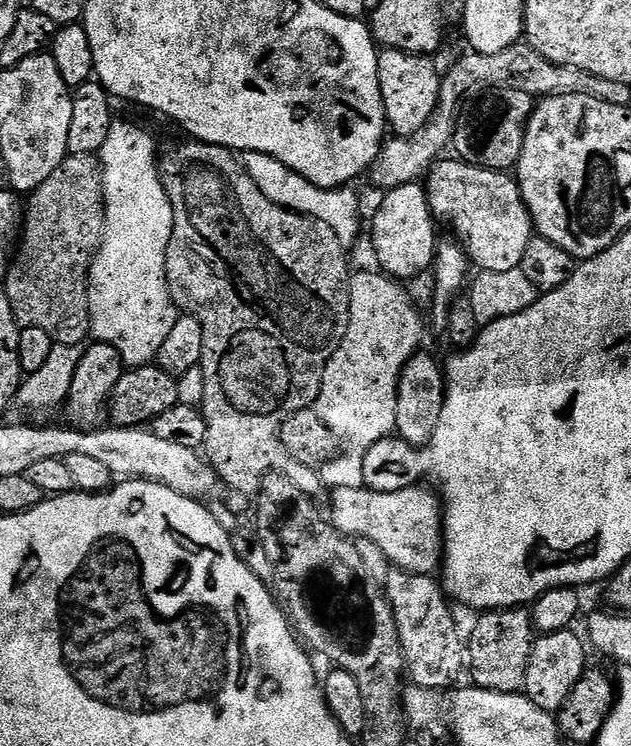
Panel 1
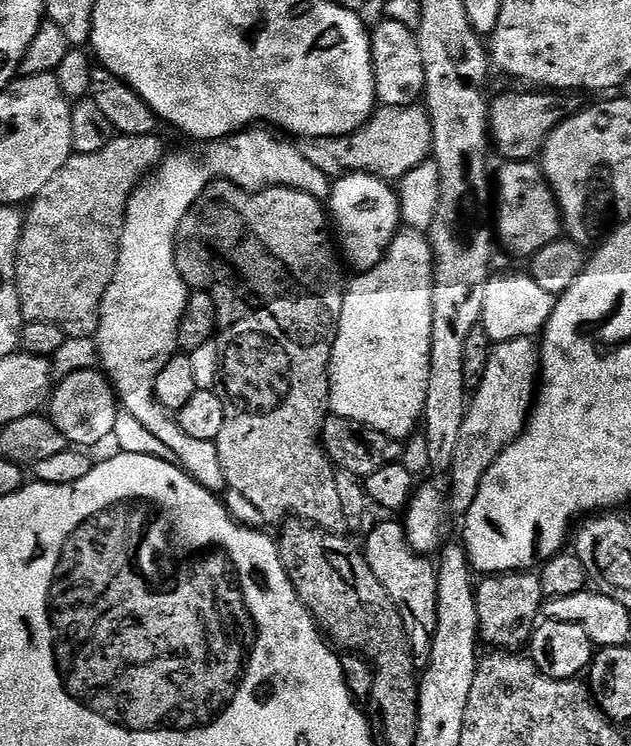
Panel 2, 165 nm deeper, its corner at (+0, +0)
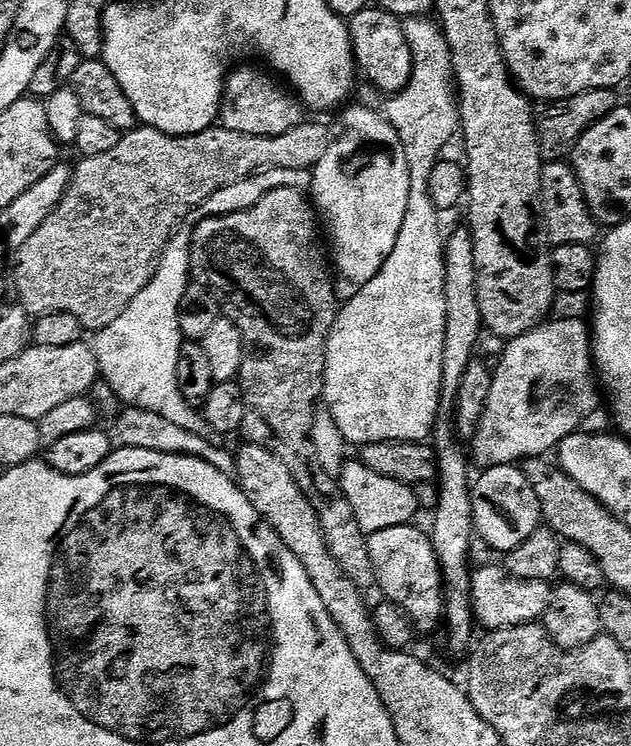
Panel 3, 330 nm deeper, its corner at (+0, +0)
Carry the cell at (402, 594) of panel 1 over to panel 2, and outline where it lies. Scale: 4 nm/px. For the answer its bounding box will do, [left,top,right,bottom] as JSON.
[362,520,438,658]

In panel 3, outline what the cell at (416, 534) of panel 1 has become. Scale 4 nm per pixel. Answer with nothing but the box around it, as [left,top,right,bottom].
[470,318,602,470]

